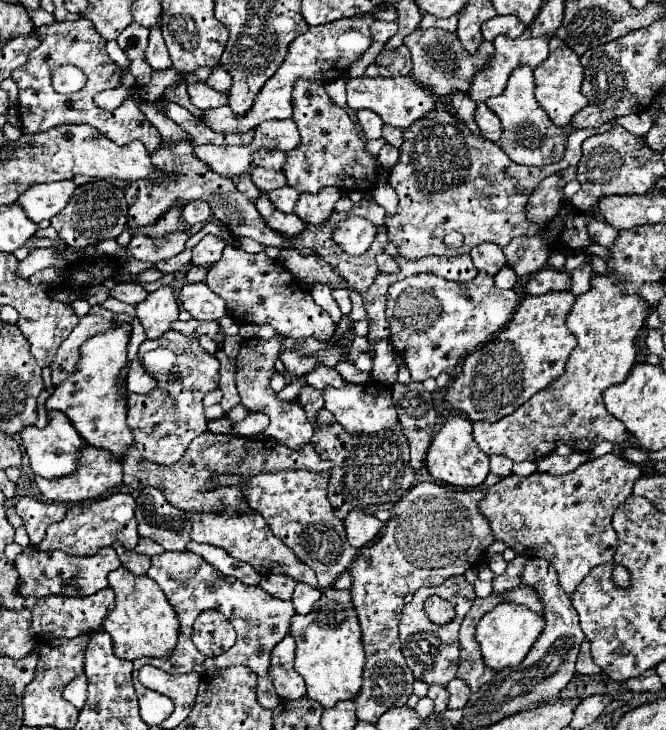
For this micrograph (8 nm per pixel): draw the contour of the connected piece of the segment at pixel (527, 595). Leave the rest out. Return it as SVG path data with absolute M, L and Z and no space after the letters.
M518 585L516 589L512 589L512 591L508 591L508 593L502 593L502 599L508 601L508 603L526 605L530 611L542 615L542 601L540 601L536 589L528 587L528 585Z

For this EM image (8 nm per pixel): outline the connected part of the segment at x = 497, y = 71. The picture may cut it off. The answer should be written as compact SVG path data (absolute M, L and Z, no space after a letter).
M528 27L526 31L516 37L516 39L508 39L504 35L496 37L494 39L494 47L496 47L496 53L492 55L490 59L490 65L488 69L482 69L474 81L472 81L472 89L470 89L470 99L480 103L480 101L486 101L488 97L494 97L494 95L500 95L504 91L504 85L510 77L510 73L516 69L516 67L522 67L522 65L530 65L532 69L536 65L540 65L546 57L548 57L548 39L550 37L532 37L532 33L528 33Z

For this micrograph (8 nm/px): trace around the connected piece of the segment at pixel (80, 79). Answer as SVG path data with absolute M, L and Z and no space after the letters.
M60 65L56 69L52 69L52 85L60 91L62 87L70 89L70 91L78 91L80 85L86 83L86 77L80 69L72 67L72 65Z

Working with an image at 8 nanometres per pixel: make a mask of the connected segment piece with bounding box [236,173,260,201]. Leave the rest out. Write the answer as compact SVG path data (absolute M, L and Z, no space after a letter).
M242 173L240 177L238 177L238 189L250 199L250 201L256 201L256 197L260 195L260 189L256 189L256 185L252 183L252 179L250 179L250 175L248 173Z

